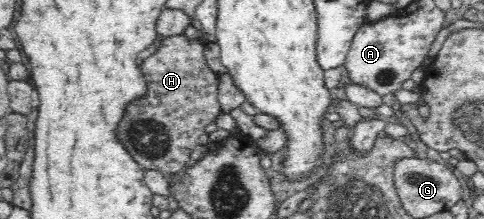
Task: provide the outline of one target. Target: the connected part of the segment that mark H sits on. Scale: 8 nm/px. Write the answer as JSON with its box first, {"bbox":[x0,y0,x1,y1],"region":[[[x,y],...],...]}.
{"bbox":[117,34,222,174],"region":[[[185,34],[163,37],[158,42],[158,50],[148,58],[140,58],[140,69],[146,81],[147,93],[139,100],[133,100],[123,110],[121,124],[117,126],[117,140],[141,168],[158,170],[164,174],[176,174],[190,164],[194,147],[205,134],[205,127],[222,113],[219,96],[219,78],[207,64],[204,51],[206,42],[202,39],[189,40]]]}

